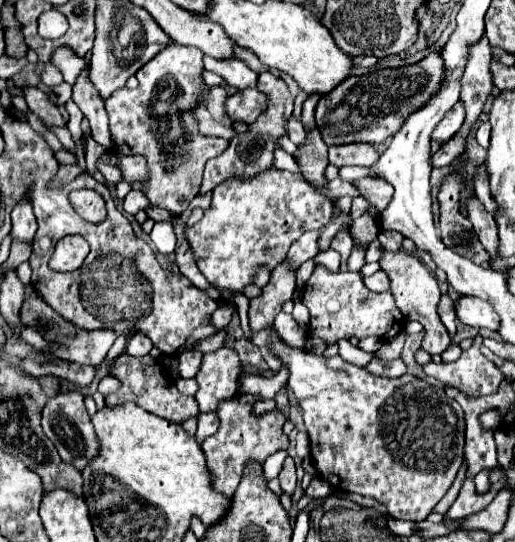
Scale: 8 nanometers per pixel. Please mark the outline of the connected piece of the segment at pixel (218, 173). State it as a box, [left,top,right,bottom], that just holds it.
[199,71,293,195]

